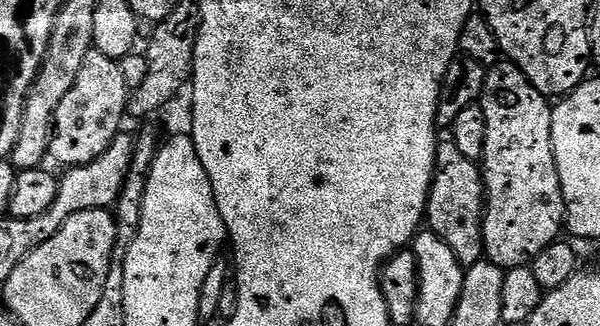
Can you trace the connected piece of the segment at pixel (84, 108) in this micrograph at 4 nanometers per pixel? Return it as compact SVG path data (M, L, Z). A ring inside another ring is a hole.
M96 48L93 49L93 51L91 51L87 56L87 60L79 72L79 76L75 82L75 88L71 88L71 92L67 92L67 96L63 98L63 104L59 104L59 108L57 109L57 117L55 119L55 133L53 135L53 141L49 143L49 154L51 155L51 158L54 158L54 160L57 162L62 162L62 167L72 168L75 166L82 166L91 160L95 160L99 156L103 156L103 152L107 152L107 148L113 143L115 139L117 139L118 134L122 133L123 126L121 126L121 121L124 120L125 114L127 115L127 111L129 110L130 97L131 91L129 89L129 85L127 84L127 80L121 71L120 61L115 58L103 56L99 51L96 50Z

